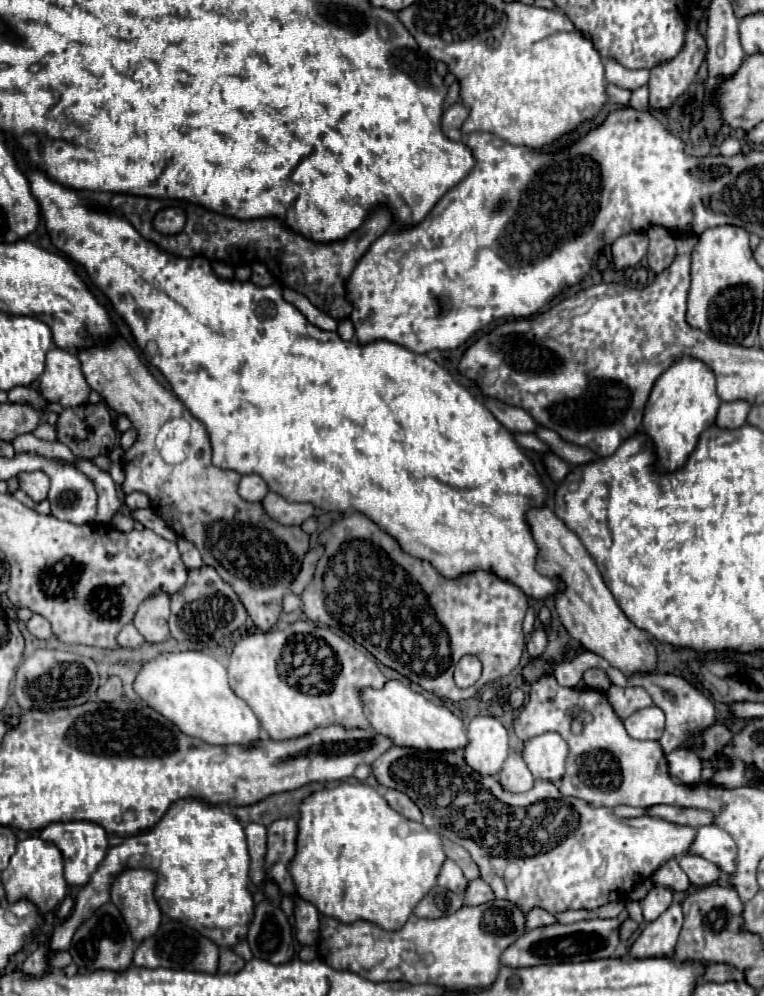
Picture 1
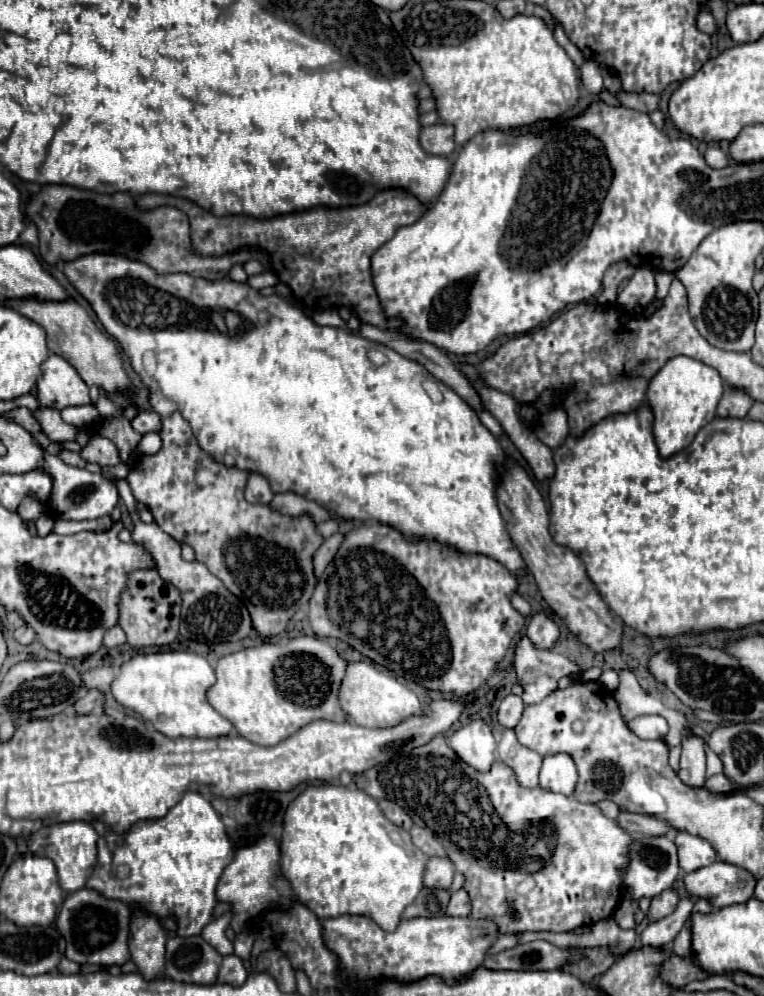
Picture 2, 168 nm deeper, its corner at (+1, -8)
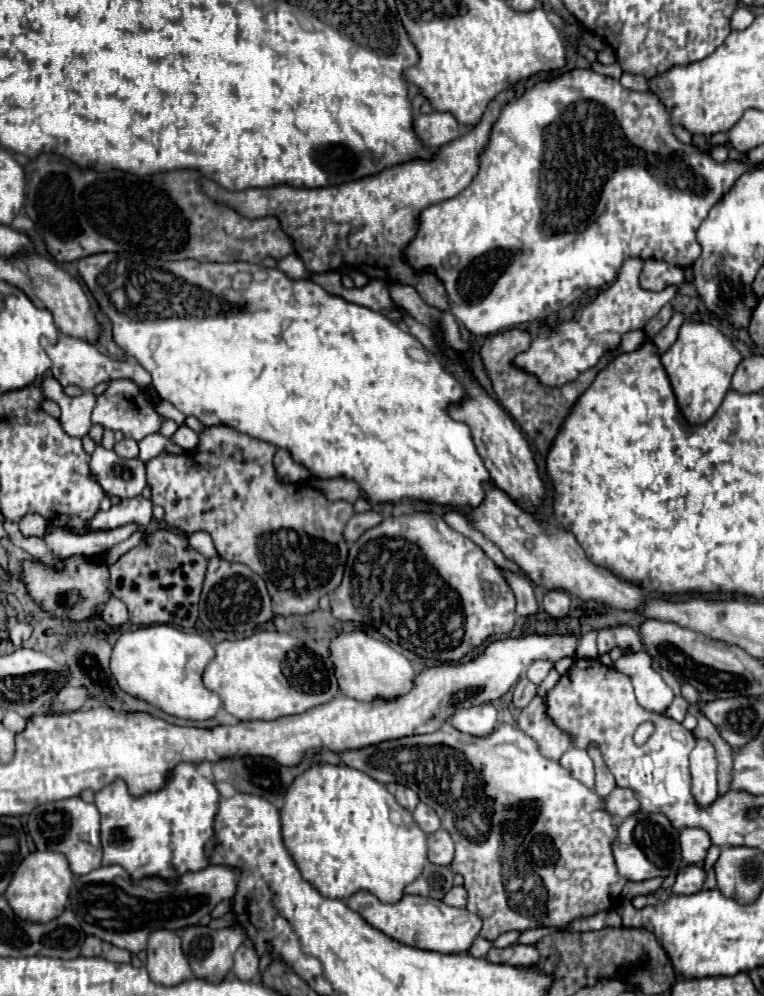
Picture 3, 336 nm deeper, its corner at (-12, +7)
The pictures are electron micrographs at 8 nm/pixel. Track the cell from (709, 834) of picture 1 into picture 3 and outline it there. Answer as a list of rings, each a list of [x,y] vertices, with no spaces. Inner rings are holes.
[[[682,829],[680,831],[680,847],[682,847],[682,859],[688,865],[702,865],[704,857],[710,849],[710,837],[704,833],[704,829]]]

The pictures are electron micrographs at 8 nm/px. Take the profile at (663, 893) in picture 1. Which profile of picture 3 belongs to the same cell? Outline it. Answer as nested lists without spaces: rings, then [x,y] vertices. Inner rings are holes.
[[[686,865],[686,867],[678,873],[672,891],[674,891],[674,893],[680,893],[680,895],[694,895],[694,893],[700,893],[700,891],[702,891],[704,881],[706,881],[706,871],[704,871],[704,867]]]

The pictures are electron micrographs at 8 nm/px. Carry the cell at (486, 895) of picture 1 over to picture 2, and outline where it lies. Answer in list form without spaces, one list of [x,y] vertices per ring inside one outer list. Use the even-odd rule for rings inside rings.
[[[457,890],[451,894],[451,902],[447,906],[449,916],[469,916],[471,914],[471,898],[467,890]]]

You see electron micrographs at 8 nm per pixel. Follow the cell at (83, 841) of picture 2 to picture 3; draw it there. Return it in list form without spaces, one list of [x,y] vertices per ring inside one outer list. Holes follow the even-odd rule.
[[[80,797],[44,803],[32,809],[32,813],[28,815],[28,833],[38,851],[58,851],[66,855],[74,875],[84,875],[100,867],[100,813],[92,803],[86,803]]]

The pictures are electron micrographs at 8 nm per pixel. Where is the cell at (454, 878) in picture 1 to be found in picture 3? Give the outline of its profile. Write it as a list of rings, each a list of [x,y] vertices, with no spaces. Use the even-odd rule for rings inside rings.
[[[438,829],[428,835],[428,861],[434,865],[450,865],[454,857],[454,845],[446,829]]]

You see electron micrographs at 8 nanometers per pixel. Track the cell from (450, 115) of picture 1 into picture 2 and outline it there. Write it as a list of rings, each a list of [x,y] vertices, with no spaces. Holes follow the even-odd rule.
[[[433,124],[433,126],[425,126],[421,130],[421,146],[425,152],[429,154],[441,154],[441,156],[449,156],[455,150],[455,142],[453,142],[453,132],[455,128],[451,124]]]

